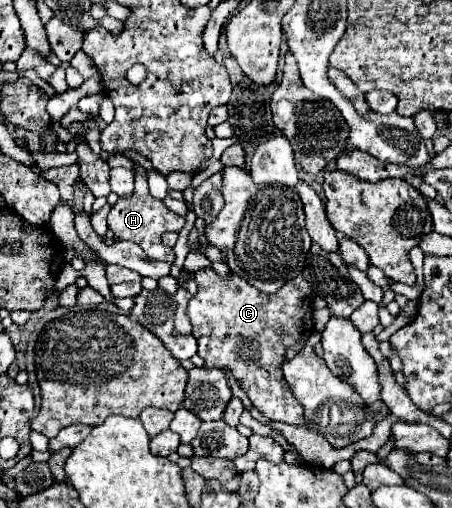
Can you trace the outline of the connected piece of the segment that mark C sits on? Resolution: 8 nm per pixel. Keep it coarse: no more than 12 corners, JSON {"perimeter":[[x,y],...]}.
{"perimeter":[[198,269],[188,303],[206,367],[270,421],[306,425],[282,363],[312,323],[298,275],[278,293]]}

